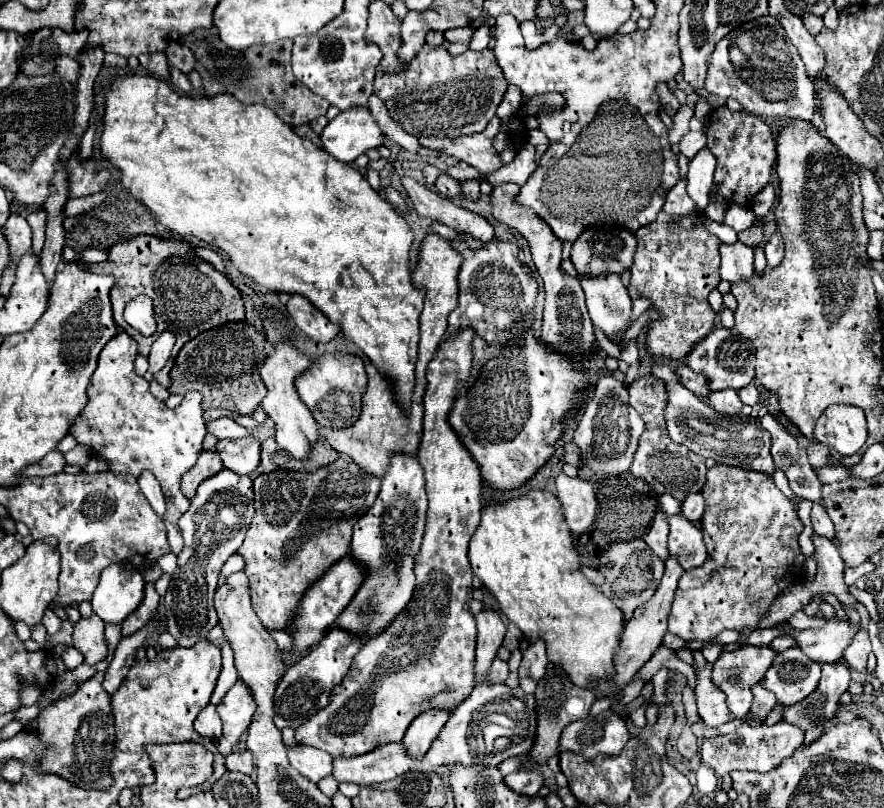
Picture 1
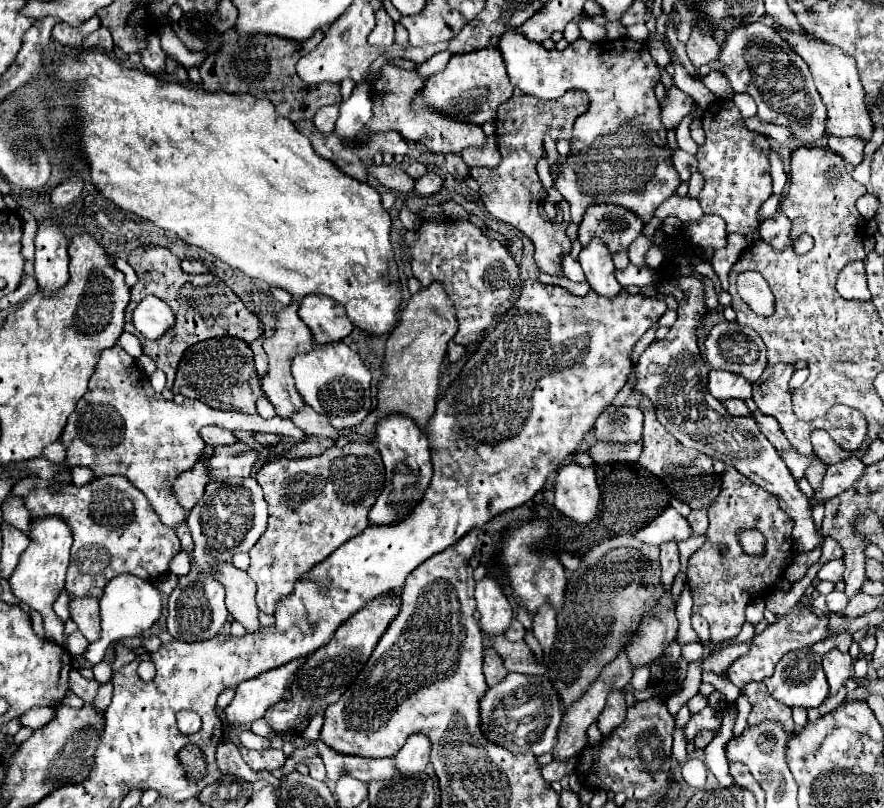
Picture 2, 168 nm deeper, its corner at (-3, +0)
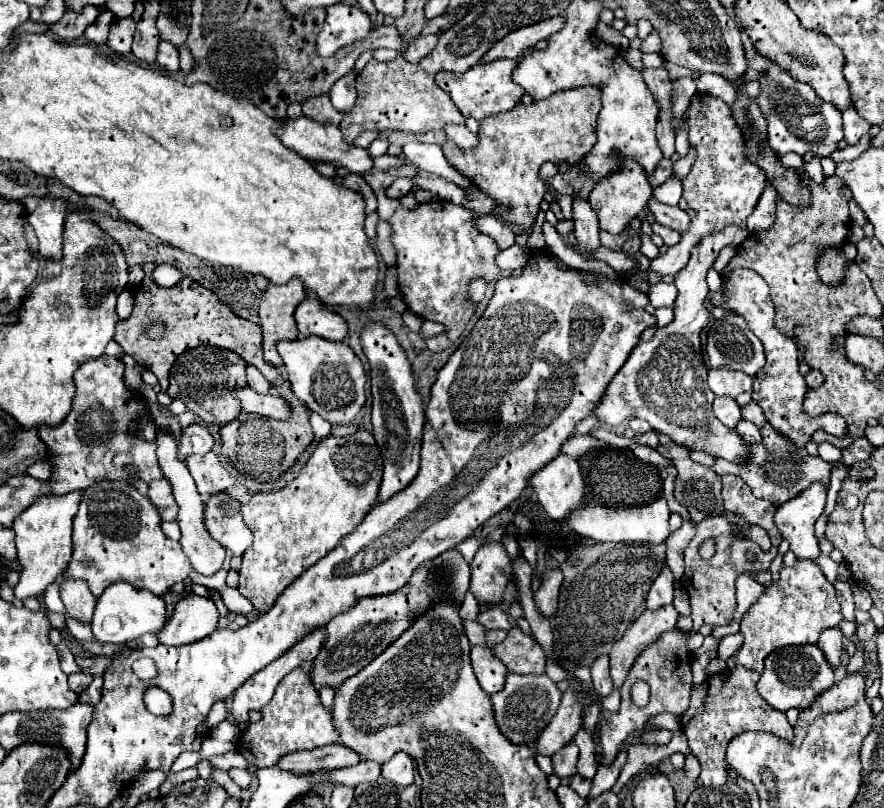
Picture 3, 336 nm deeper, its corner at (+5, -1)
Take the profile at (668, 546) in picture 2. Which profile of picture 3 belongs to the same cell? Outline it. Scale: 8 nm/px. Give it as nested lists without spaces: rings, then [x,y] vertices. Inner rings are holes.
[[[663,567],[661,575],[649,589],[647,609],[659,609],[663,605],[669,605],[671,601],[673,601],[673,573],[669,571],[669,567]]]

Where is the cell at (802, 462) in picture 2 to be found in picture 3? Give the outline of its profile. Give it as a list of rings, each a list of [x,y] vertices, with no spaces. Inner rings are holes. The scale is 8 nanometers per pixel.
[[[739,421],[739,425],[735,427],[737,429],[737,433],[741,433],[741,437],[745,437],[749,443],[759,443],[761,439],[761,433],[759,433],[759,429],[751,423],[751,421]]]

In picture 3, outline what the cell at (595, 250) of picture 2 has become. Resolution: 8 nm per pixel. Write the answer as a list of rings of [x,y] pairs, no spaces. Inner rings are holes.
[[[573,197],[573,223],[581,251],[593,251],[601,245],[597,215],[593,213],[591,205],[581,197]]]

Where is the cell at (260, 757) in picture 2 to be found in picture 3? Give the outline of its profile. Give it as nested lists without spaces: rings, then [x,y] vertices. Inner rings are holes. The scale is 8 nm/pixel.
[[[333,743],[329,747],[319,747],[311,751],[295,751],[285,757],[281,757],[279,765],[281,769],[289,769],[295,773],[313,773],[313,771],[327,771],[327,769],[337,769],[337,767],[347,767],[347,765],[357,765],[361,757],[341,743]]]

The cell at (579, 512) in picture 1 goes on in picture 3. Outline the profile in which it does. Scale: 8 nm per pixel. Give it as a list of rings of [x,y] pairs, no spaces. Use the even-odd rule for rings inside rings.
[[[559,453],[549,465],[533,473],[529,483],[543,509],[555,521],[563,521],[583,503],[585,481],[577,461],[569,455]]]

